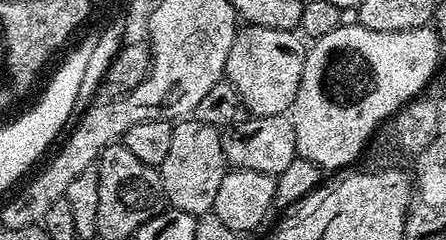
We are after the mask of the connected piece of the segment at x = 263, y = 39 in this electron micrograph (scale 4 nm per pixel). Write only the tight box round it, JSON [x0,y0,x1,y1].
[224,24,306,117]

